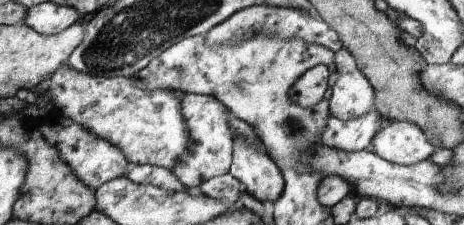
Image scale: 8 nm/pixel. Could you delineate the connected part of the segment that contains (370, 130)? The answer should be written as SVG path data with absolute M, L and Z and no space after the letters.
M375 109L346 121L330 114L325 128L321 131L320 142L346 151L370 150L373 137L380 128L381 116Z

